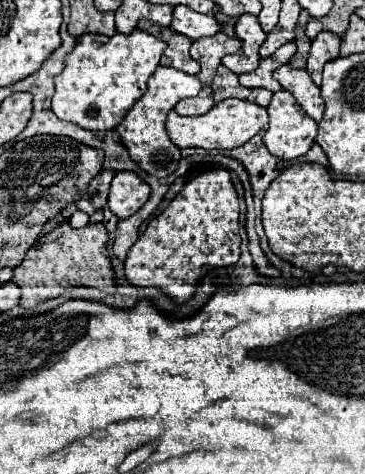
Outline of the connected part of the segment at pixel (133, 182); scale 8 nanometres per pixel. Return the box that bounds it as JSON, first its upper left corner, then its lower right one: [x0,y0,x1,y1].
[108,173,150,219]

